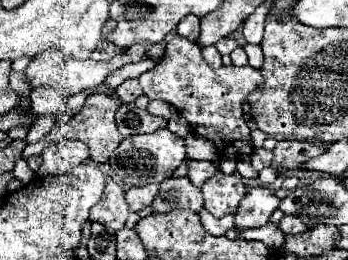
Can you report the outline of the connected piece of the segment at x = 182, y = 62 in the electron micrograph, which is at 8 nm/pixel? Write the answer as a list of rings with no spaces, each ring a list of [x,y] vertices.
[[[178,33],[166,45],[166,53],[158,59],[156,67],[138,77],[144,95],[148,99],[162,99],[174,105],[180,115],[186,117],[192,131],[200,137],[210,139],[222,157],[244,159],[252,151],[250,129],[244,119],[242,105],[248,101],[248,95],[264,85],[264,77],[256,67],[222,67],[212,69],[200,55],[196,41],[188,41]]]

